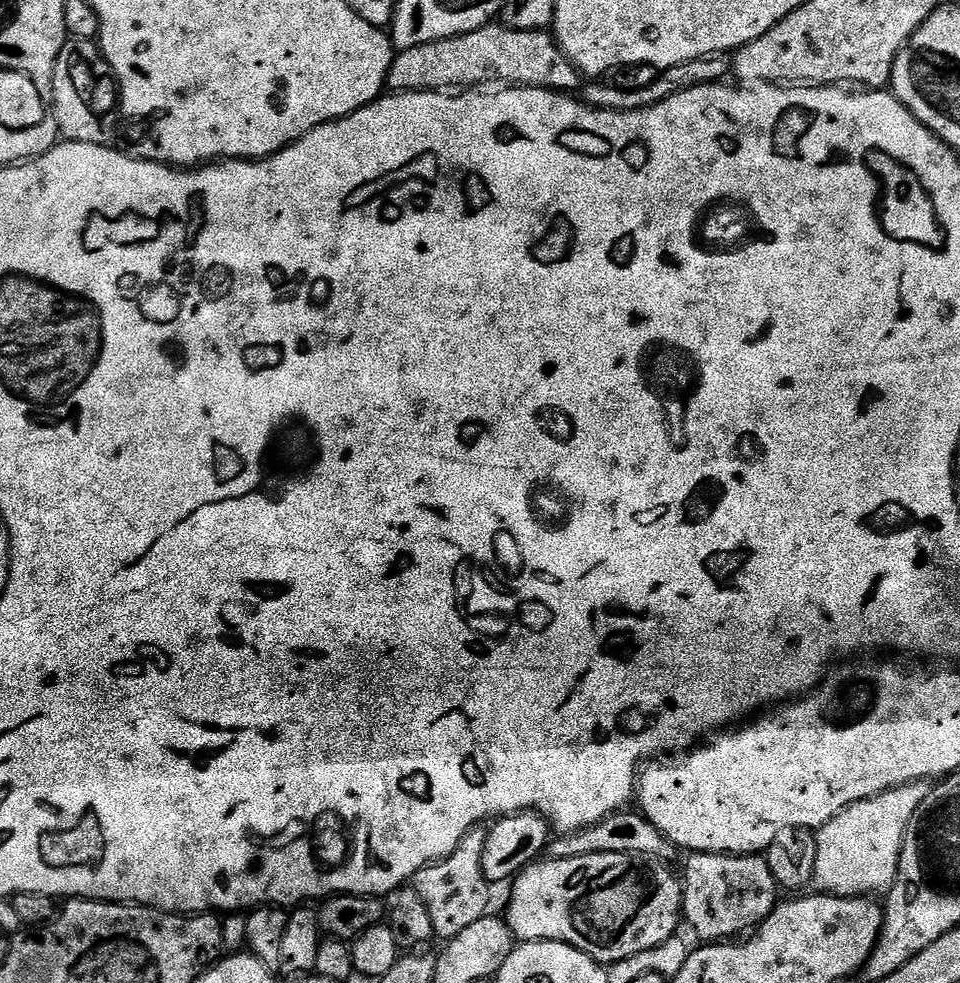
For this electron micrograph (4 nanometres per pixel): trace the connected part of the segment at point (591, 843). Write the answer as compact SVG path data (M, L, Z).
M621 810L613 816L608 816L602 822L598 822L589 828L583 828L581 832L560 834L549 843L546 849L547 855L553 860L565 860L566 858L578 858L586 854L610 854L621 852L631 856L643 856L661 862L671 861L671 856L678 852L676 845L671 844L654 826L636 810Z

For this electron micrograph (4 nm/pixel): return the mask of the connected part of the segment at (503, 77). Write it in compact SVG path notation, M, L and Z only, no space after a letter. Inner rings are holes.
M493 22L449 40L439 40L397 51L392 57L392 65L388 71L387 87L397 92L460 90L465 86L484 86L487 80L501 80L499 83L504 86L551 88L554 92L572 94L577 91L576 79L578 79L576 67L564 55L551 31L514 30L505 28L503 23Z

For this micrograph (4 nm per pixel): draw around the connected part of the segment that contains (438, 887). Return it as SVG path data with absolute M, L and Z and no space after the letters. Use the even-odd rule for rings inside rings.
M483 827L471 828L462 838L452 856L427 864L414 878L416 892L426 902L430 922L434 922L436 936L447 942L454 939L462 930L474 926L482 917L489 915L488 903L492 900L490 887L482 868L482 852L486 846L488 833Z

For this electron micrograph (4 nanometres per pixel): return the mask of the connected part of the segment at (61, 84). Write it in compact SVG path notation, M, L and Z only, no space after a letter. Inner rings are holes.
M69 38L58 54L52 79L50 112L64 140L111 145L118 132L118 85L96 40Z

